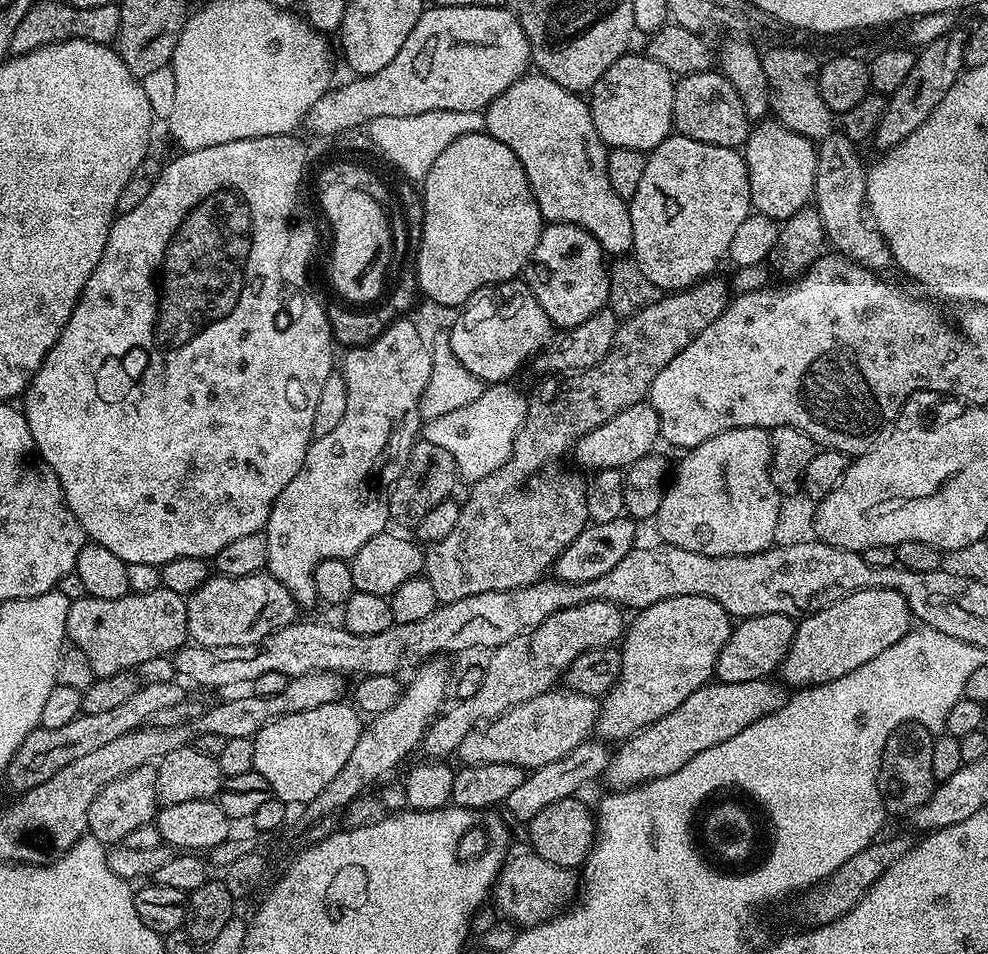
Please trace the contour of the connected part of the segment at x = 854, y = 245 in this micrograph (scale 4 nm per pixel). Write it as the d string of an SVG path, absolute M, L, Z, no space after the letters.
M833 130L829 136L819 141L816 149L816 190L814 207L822 218L824 234L829 245L837 253L871 268L873 272L883 273L884 268L892 268L894 261L888 243L872 223L868 206L864 199L868 180L866 164L860 161L857 141L850 139L842 130Z

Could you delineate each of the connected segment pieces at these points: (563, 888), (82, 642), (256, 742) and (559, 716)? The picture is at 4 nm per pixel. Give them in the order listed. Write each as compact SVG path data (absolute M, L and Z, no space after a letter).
M531 850L505 859L490 893L494 907L505 921L531 926L565 911L577 899L578 876L571 868L559 868Z
M161 586L150 594L133 592L122 598L94 598L87 595L68 605L67 639L90 658L90 667L97 678L119 672L132 672L140 663L159 656L171 657L189 643L186 626L188 601Z
M348 702L317 706L314 710L302 710L302 714L274 718L274 722L262 726L252 741L254 771L266 778L273 797L282 803L299 806L310 802L310 798L318 798L334 774L346 766L346 758L354 755L361 727L361 713Z
M567 690L543 692L538 698L514 706L498 719L470 730L470 734L462 738L458 756L464 764L506 762L525 770L541 768L546 762L566 758L570 750L585 743L593 735L599 717L600 704L595 696Z

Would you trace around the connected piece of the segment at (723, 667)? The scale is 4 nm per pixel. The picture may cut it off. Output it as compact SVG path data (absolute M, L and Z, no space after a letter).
M762 614L761 616L749 616L741 619L733 627L730 638L724 643L718 654L718 662L714 673L715 679L719 683L725 684L726 682L750 682L751 680L762 680L771 677L773 675L772 671L775 668L777 671L783 665L786 654L794 642L796 626L797 621L786 614Z

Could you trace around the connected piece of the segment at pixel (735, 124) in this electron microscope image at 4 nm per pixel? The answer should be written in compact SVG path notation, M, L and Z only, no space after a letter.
M719 70L695 72L676 80L674 90L674 114L672 122L675 131L686 138L706 142L710 146L743 149L748 141L750 121L731 82Z

